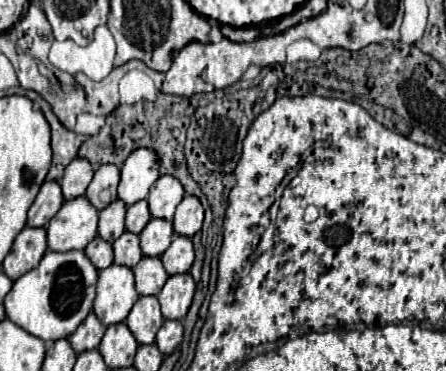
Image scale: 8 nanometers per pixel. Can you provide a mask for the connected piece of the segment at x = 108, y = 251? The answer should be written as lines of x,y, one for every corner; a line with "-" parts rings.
95,236
87,244
85,254
89,256
89,260
93,262
93,266
97,270
103,270
103,268
107,268
107,266
113,264
113,246
111,246
111,242
107,242
107,240
99,238
99,236

